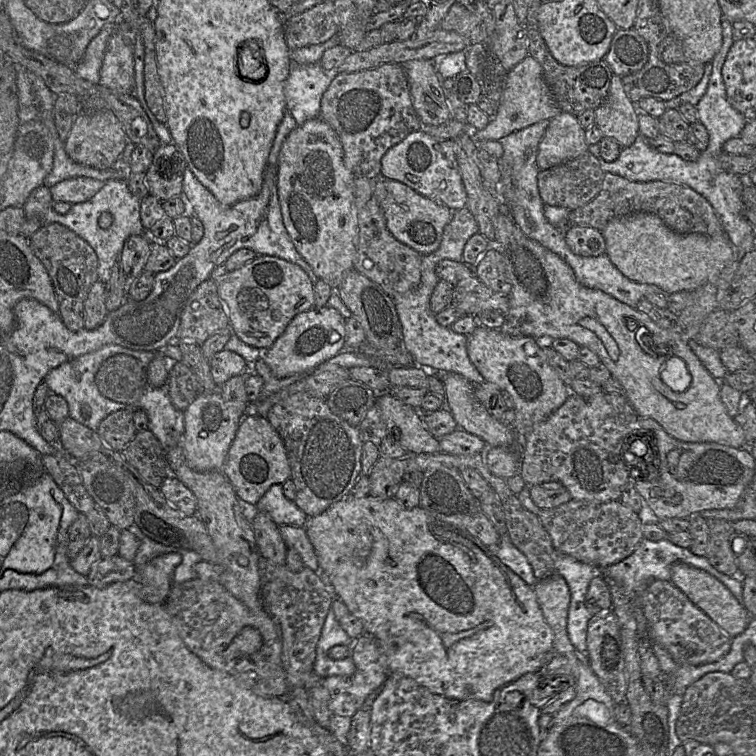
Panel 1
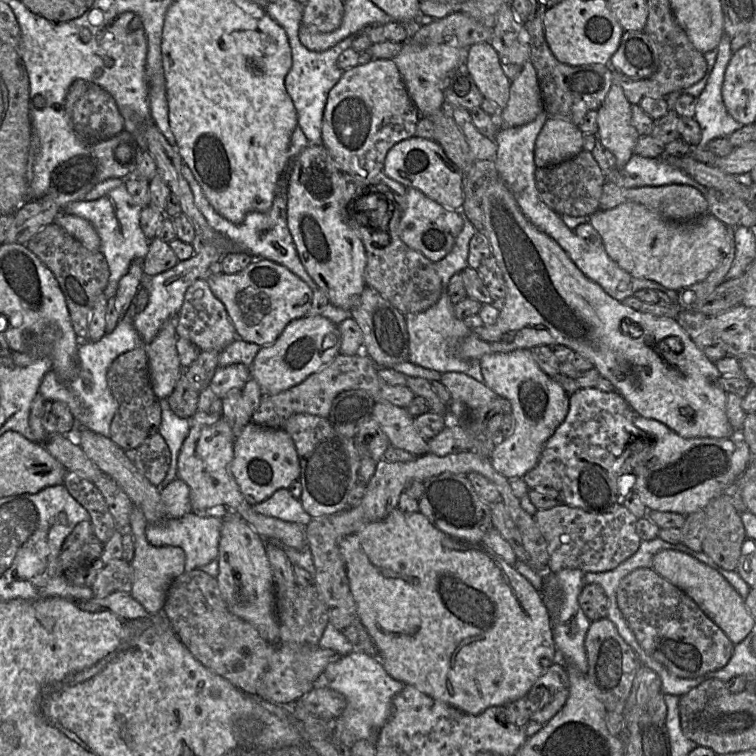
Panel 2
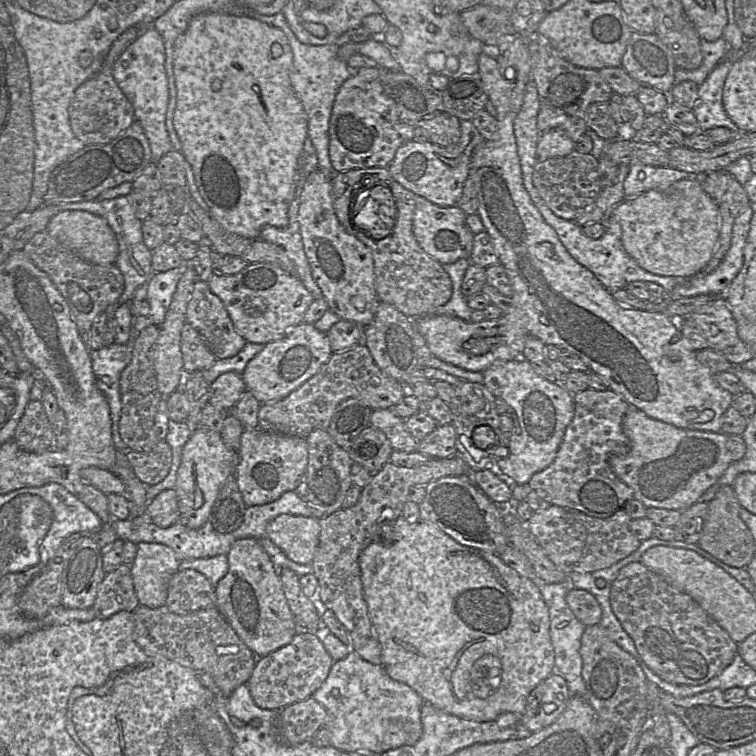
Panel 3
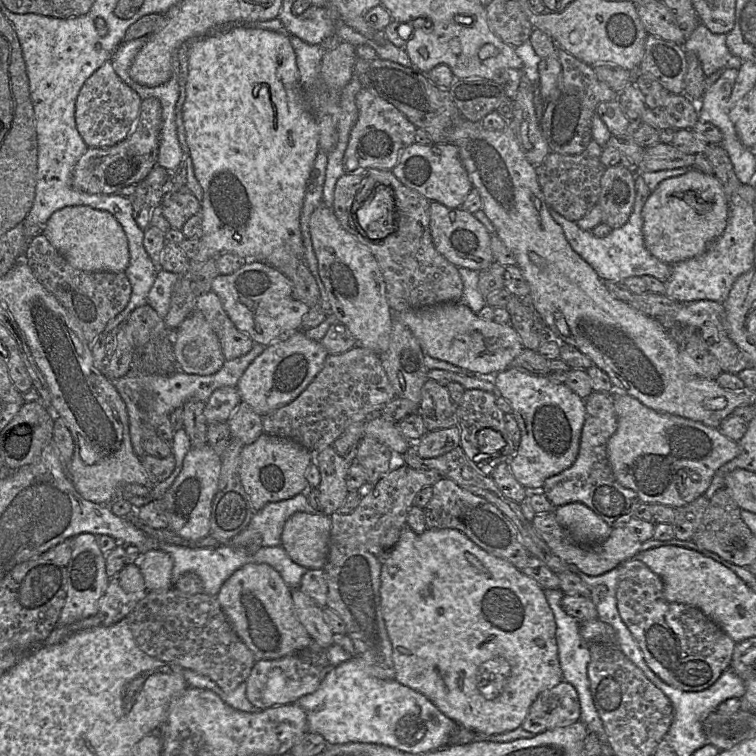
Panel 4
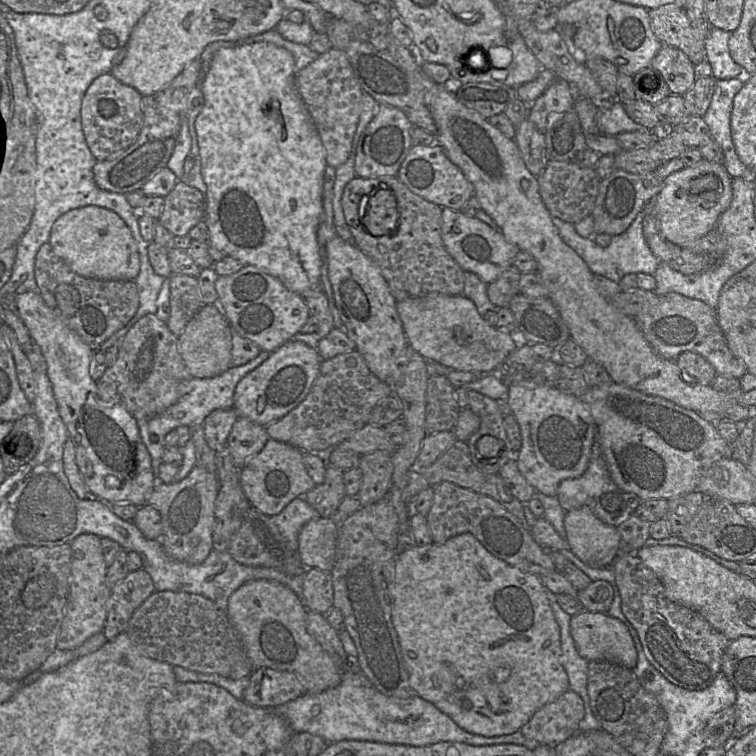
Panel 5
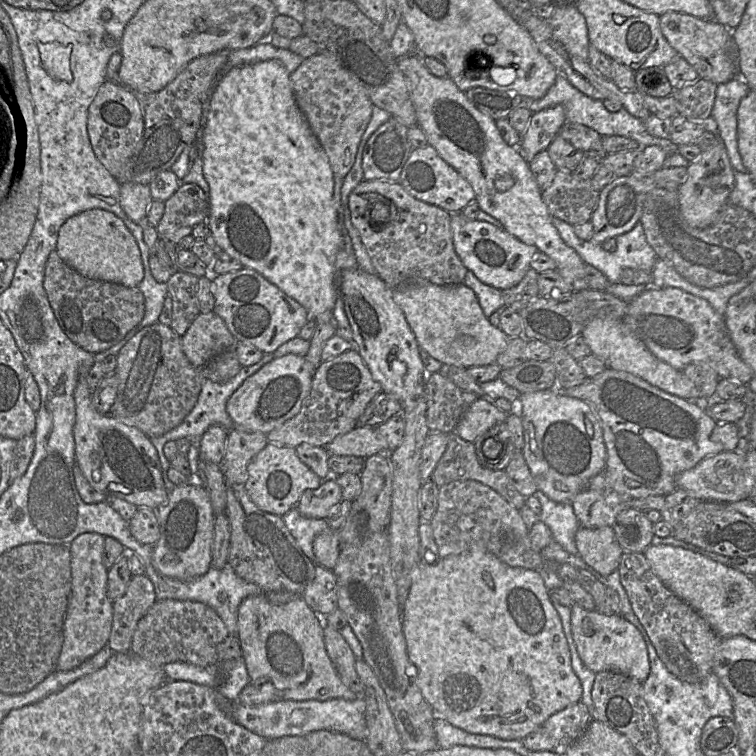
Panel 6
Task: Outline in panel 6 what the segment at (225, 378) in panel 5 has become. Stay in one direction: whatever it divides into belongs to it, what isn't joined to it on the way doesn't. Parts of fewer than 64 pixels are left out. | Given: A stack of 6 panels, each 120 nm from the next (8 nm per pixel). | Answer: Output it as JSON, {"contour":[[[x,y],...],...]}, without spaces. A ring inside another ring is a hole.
{"contour":[[[277,349],[272,353],[264,353],[261,360],[251,366],[242,367],[239,373],[226,383],[216,383],[209,379],[204,379],[202,382],[201,392],[198,400],[192,411],[186,416],[186,418],[174,429],[168,431],[164,435],[160,436],[170,440],[178,440],[180,438],[187,438],[191,443],[197,444],[205,431],[212,425],[219,425],[226,429],[228,432],[234,428],[234,423],[226,410],[226,404],[231,395],[241,386],[241,384],[252,374],[260,370],[265,364],[272,361]]]}

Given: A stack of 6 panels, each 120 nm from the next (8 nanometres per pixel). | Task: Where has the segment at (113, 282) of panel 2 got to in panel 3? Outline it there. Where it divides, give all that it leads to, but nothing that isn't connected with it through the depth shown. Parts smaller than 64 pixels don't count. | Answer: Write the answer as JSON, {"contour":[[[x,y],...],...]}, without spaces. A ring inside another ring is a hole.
{"contour":[[[119,196],[116,198],[105,200],[91,200],[83,202],[65,203],[60,206],[60,211],[64,210],[82,210],[104,218],[118,241],[119,253],[115,261],[115,265],[124,276],[124,290],[119,299],[109,305],[106,309],[107,320],[113,318],[115,311],[124,303],[131,300],[137,287],[144,283],[148,283],[154,273],[152,269],[152,251],[147,248],[142,235],[142,221],[136,216],[134,208],[127,196]]]}

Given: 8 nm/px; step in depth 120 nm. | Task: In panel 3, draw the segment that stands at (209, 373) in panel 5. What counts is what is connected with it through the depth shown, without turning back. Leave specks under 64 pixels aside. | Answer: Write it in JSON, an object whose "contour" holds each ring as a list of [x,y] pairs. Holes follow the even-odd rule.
{"contour":[[[186,322],[181,331],[180,347],[185,372],[207,370],[217,360],[199,332]]]}

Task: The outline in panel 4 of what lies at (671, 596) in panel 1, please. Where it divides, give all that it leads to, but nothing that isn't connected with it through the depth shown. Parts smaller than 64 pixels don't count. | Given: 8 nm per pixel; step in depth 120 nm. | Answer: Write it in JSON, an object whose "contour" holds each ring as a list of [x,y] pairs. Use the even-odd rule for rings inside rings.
{"contour":[[[632,558],[618,567],[617,609],[634,639],[637,641],[647,666],[667,685],[682,691],[697,692],[713,685],[721,674],[730,667],[736,643],[699,609],[669,602],[665,599],[662,579],[643,562]]]}

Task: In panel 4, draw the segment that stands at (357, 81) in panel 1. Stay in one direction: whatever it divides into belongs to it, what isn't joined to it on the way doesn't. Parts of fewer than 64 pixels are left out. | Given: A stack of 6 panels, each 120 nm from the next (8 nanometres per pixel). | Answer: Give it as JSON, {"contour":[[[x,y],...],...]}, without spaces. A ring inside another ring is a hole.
{"contour":[[[362,88],[358,92],[356,104],[358,118],[351,129],[343,157],[345,172],[353,173],[370,168],[392,171],[404,149],[416,142],[417,127],[393,104],[370,89]]]}

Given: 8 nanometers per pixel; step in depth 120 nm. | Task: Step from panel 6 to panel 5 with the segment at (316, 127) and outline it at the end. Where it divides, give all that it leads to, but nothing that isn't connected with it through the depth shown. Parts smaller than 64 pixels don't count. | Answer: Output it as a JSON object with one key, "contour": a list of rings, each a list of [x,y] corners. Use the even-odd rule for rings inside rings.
{"contour":[[[336,48],[320,54],[317,59],[296,73],[295,85],[317,128],[325,148],[327,164],[334,168],[339,167],[349,158],[364,92],[348,55]]]}

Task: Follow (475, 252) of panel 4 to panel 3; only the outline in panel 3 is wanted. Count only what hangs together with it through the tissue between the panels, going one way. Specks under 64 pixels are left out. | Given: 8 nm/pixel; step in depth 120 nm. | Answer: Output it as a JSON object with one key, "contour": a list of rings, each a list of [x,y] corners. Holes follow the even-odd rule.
{"contour":[[[416,197],[413,218],[413,234],[420,247],[440,264],[454,263],[461,258],[470,258],[474,234],[466,223],[466,213],[458,206],[441,207],[424,197]]]}

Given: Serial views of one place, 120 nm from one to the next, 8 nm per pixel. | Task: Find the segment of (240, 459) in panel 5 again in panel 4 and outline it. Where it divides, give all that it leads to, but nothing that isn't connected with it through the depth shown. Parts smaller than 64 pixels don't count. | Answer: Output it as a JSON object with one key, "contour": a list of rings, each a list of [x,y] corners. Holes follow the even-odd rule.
{"contour":[[[241,401],[237,409],[227,421],[232,438],[236,438],[243,445],[253,443],[263,432],[262,416],[255,412],[247,403]]]}

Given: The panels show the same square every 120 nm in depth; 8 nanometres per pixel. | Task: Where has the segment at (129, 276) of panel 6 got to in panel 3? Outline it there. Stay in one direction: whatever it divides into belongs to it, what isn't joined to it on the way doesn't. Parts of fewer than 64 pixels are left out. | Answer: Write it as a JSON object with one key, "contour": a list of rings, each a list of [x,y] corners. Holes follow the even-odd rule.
{"contour":[[[64,210],[50,219],[46,231],[88,262],[99,265],[115,264],[119,253],[118,241],[107,221],[100,216],[82,210]]]}

